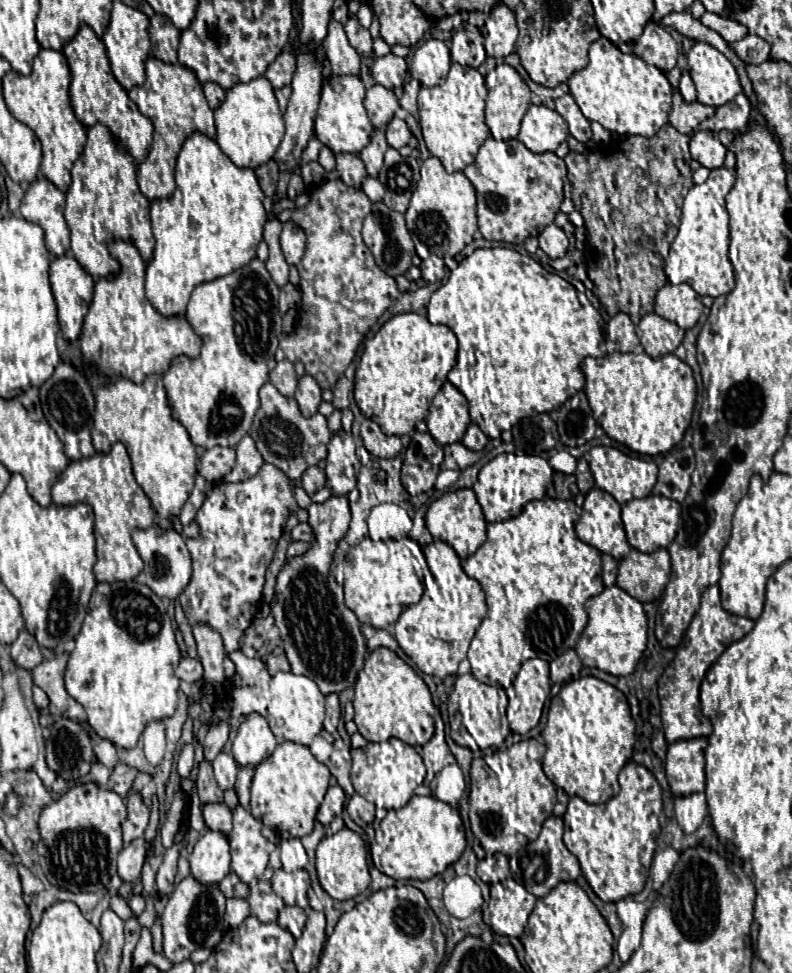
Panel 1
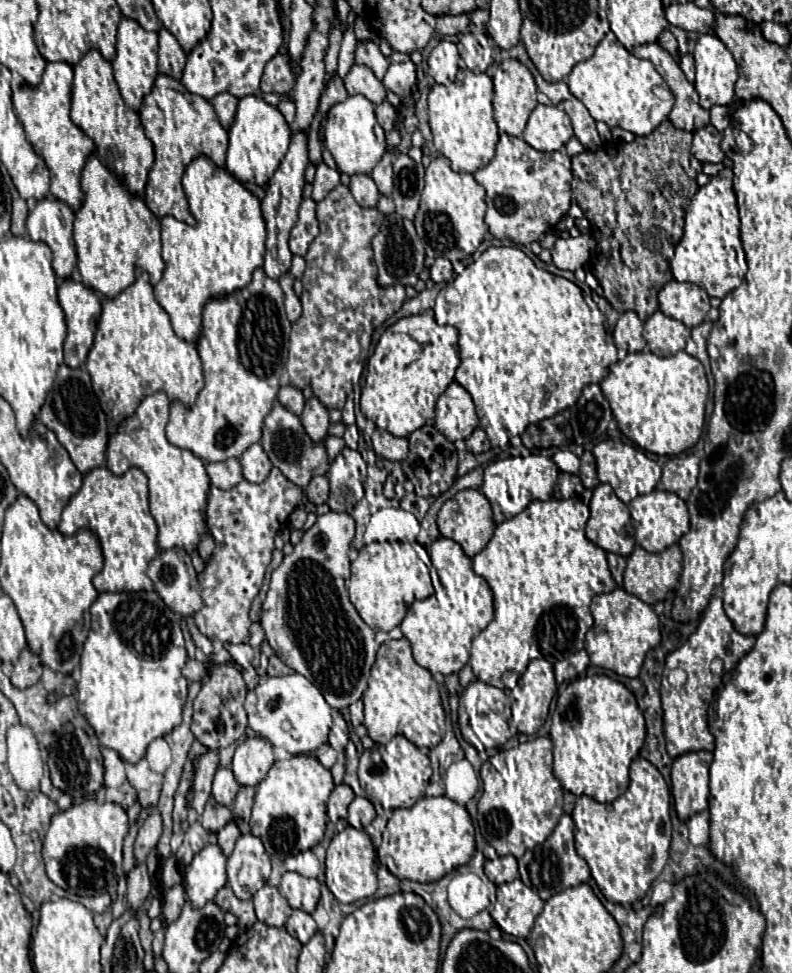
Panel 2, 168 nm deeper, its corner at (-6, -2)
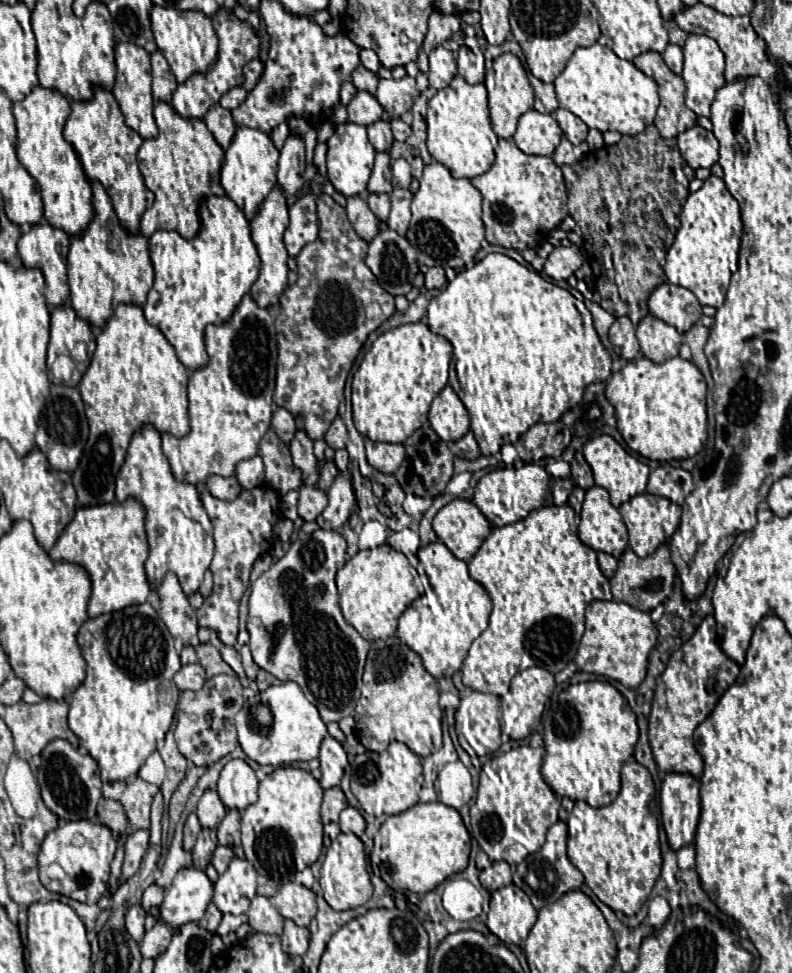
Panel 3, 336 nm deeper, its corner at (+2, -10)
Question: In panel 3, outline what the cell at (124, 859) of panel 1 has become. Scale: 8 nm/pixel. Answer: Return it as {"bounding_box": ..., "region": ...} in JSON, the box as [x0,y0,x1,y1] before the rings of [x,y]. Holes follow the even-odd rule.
{"bounding_box":[126,906,146,940],"region":[[[128,906],[128,910],[126,910],[126,930],[134,940],[142,940],[144,920],[146,920],[146,912],[144,912],[142,906]]]}

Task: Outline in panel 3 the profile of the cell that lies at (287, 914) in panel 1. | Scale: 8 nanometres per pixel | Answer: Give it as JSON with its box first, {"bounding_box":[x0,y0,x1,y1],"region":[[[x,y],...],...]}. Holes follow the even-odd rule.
{"bounding_box":[282,920,310,956],"region":[[[286,920],[284,934],[282,934],[282,948],[290,956],[304,956],[308,950],[310,930],[296,926],[292,920]]]}

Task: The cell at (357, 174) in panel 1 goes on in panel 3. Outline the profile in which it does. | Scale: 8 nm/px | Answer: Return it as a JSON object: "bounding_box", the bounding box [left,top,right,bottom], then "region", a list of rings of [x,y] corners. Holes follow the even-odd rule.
{"bounding_box":[346,196,378,240],"region":[[[360,196],[348,198],[346,212],[348,212],[348,218],[350,218],[354,230],[356,230],[364,240],[372,240],[372,238],[378,234],[378,226],[376,226],[378,220],[376,220],[374,212],[368,208],[366,200],[362,200]]]}

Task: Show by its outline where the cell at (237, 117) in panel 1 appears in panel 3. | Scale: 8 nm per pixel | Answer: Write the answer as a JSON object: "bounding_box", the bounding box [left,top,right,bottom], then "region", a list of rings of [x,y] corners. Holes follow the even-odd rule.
{"bounding_box":[220,128,278,220],"region":[[[238,128],[224,156],[220,184],[226,190],[226,196],[238,204],[238,208],[248,216],[248,220],[256,214],[260,202],[276,186],[276,172],[278,172],[278,148],[274,146],[270,134],[256,128]]]}

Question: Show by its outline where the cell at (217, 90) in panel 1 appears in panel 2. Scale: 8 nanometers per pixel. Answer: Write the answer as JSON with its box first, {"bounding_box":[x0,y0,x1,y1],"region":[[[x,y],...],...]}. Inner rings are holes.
{"bounding_box":[212,94,238,130],"region":[[[218,94],[214,100],[212,100],[212,106],[220,118],[220,124],[228,130],[230,124],[234,122],[234,112],[236,112],[236,106],[238,106],[238,98],[232,96],[232,94]]]}

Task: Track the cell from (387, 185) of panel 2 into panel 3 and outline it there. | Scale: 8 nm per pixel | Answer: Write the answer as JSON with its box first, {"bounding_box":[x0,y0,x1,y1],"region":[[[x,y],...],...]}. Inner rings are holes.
{"bounding_box":[366,194,390,220],"region":[[[368,194],[366,196],[366,202],[368,202],[370,210],[380,220],[386,220],[388,218],[388,214],[390,214],[390,198],[388,198],[388,194]]]}

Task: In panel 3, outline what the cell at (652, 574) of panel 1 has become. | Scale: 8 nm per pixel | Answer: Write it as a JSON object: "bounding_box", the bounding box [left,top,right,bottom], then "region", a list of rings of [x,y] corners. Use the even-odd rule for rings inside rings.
{"bounding_box":[610,544,676,612],"region":[[[662,544],[652,556],[646,556],[646,558],[636,556],[628,548],[620,556],[618,570],[616,570],[614,578],[610,580],[611,592],[614,594],[614,600],[634,604],[634,608],[648,612],[648,610],[654,610],[658,604],[662,604],[668,598],[668,594],[672,592],[672,586],[674,586],[674,578],[676,578],[676,568],[670,560],[670,550],[666,544]]]}

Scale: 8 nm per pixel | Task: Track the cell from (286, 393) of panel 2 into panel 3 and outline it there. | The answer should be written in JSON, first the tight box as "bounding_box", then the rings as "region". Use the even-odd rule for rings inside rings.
{"bounding_box":[272,408,296,444],"region":[[[276,408],[276,412],[272,414],[272,428],[278,432],[280,440],[288,444],[294,438],[294,432],[296,432],[294,416],[286,408]]]}

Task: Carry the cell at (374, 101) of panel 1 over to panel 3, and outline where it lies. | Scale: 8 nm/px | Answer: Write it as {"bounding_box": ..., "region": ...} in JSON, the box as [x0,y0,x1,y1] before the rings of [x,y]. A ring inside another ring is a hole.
{"bounding_box":[368,120,394,150],"region":[[[384,120],[372,122],[368,126],[368,140],[372,142],[372,146],[376,150],[388,150],[392,146],[392,142],[394,142],[392,130],[390,130],[390,122],[384,122]]]}

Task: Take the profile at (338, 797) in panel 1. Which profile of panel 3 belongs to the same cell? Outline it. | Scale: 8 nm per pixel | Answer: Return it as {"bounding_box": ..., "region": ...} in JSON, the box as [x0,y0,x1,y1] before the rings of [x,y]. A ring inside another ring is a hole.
{"bounding_box":[322,786,348,824],"region":[[[340,786],[336,788],[328,788],[324,792],[324,800],[322,800],[322,822],[330,824],[330,822],[338,822],[340,812],[348,806],[346,796],[342,792]]]}

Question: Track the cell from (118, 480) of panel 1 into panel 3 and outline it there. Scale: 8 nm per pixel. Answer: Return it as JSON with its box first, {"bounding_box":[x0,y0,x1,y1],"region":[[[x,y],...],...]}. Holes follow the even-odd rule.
{"bounding_box":[48,498,150,616],"region":[[[126,498],[124,502],[100,504],[100,506],[80,506],[72,522],[64,528],[54,548],[48,552],[52,560],[76,562],[86,568],[92,580],[92,596],[88,604],[88,614],[98,616],[102,612],[122,610],[132,604],[146,602],[150,594],[150,582],[144,570],[148,558],[148,540],[144,530],[146,512],[136,498]]]}

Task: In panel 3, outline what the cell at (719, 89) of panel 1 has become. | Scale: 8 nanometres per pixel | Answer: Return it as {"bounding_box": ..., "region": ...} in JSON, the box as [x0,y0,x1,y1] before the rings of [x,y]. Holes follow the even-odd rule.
{"bounding_box":[682,34,726,116],"region":[[[690,34],[684,44],[684,72],[682,78],[686,82],[686,106],[698,116],[710,116],[710,106],[716,92],[726,84],[724,80],[724,54],[718,44],[708,36]]]}

